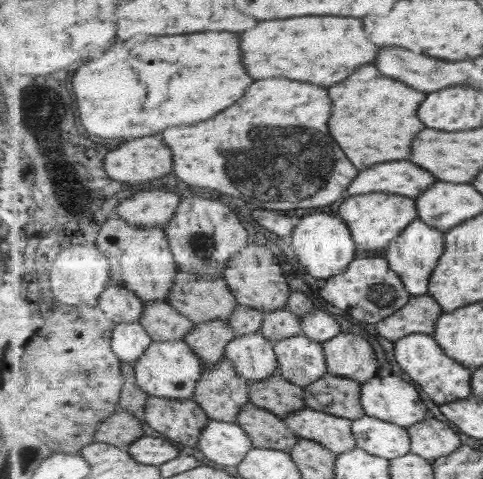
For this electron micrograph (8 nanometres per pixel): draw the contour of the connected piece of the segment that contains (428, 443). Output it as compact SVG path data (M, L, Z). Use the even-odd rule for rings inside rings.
M432 418L430 421L420 421L409 428L412 438L412 453L420 455L432 462L450 457L459 451L462 437L452 429L448 421Z

